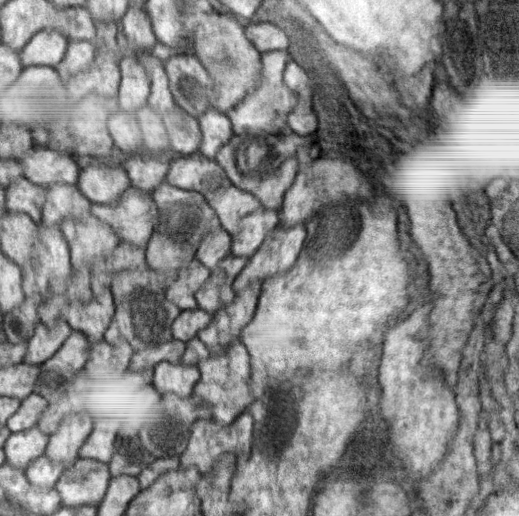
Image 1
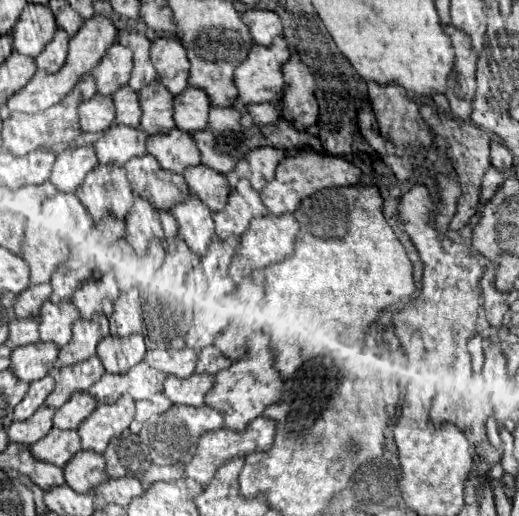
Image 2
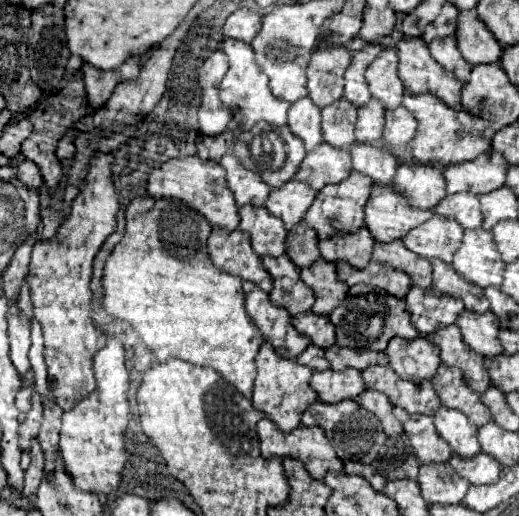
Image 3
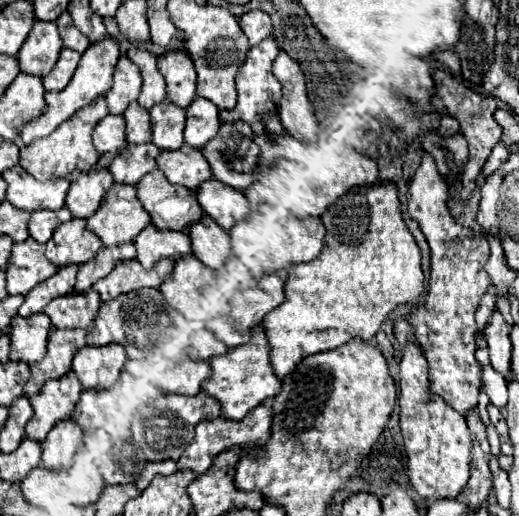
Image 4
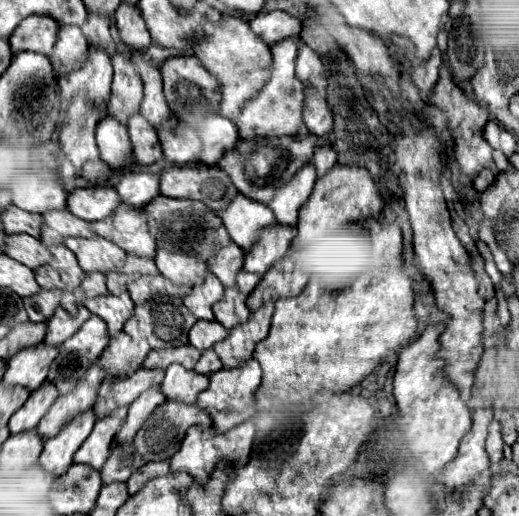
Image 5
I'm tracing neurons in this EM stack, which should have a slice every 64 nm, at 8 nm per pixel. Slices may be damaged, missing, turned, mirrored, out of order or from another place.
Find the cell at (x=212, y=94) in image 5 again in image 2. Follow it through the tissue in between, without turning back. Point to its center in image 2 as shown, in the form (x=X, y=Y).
(x=169, y=56)

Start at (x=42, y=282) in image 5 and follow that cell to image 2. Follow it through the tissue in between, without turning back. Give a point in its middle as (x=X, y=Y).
(x=43, y=250)

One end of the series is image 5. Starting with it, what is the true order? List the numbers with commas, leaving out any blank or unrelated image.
5, 1, 3, 4, 2

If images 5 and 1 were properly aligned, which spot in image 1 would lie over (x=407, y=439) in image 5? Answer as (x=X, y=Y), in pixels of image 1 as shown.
(x=394, y=432)

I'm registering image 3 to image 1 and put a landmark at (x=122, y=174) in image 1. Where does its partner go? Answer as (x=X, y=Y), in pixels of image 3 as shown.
(x=401, y=175)

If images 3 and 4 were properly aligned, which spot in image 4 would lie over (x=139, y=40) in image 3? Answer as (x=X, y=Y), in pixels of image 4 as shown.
(x=361, y=42)

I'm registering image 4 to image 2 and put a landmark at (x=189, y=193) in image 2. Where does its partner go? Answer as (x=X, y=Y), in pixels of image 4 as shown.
(x=199, y=205)

